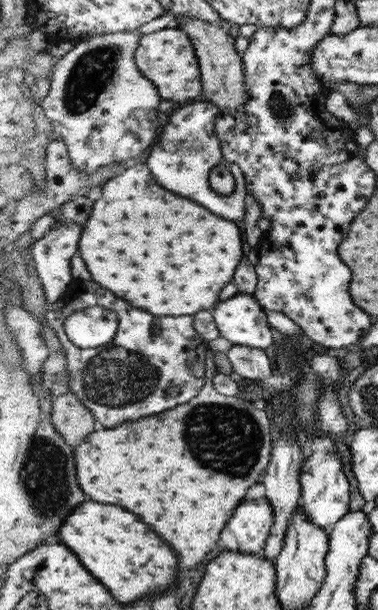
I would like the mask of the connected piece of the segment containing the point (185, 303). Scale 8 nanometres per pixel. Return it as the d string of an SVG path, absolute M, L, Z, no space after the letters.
M135 163L136 167L128 169L128 171L121 172L115 178L112 178L102 187L103 192L100 196L100 201L96 201L96 211L94 211L94 217L90 217L88 224L84 228L84 239L82 239L82 247L80 247L80 255L86 260L90 271L92 271L93 279L106 285L108 289L114 290L121 298L130 301L132 305L138 305L140 309L146 309L150 313L158 313L158 315L196 315L204 309L210 309L214 307L218 301L220 301L220 295L224 291L224 287L230 283L234 271L238 265L242 265L242 261L247 261L246 251L250 250L252 245L246 245L246 233L242 225L238 225L238 222L228 221L224 217L218 217L216 213L212 213L210 209L198 205L196 201L192 199L186 199L186 197L180 197L172 191L168 191L166 187L162 187L158 183L158 179L154 177L152 169L148 167L149 163Z

